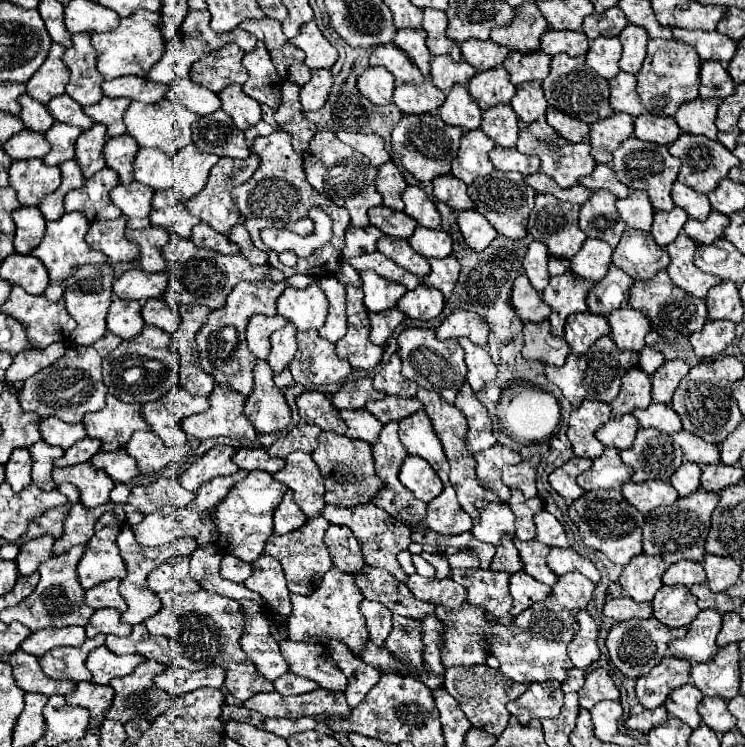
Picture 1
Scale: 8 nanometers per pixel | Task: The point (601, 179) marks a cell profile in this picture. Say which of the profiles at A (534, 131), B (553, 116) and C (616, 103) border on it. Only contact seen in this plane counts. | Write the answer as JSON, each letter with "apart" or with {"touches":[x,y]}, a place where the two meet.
{"A":{"touches":[588,174]},"B":"apart","C":"apart"}

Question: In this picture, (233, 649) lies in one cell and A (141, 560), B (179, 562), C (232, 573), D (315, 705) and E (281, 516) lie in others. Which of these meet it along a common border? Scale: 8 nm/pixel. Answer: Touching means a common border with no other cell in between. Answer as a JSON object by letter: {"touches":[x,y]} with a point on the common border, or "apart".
{"A":{"touches":[155,613]},"B":{"touches":[180,593]},"C":"apart","D":{"touches":[258,693]},"E":"apart"}

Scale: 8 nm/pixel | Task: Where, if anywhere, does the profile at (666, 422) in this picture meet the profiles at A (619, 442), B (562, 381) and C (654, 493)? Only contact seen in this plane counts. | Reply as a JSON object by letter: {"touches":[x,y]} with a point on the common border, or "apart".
{"A":{"touches":[636,419]},"B":"apart","C":"apart"}

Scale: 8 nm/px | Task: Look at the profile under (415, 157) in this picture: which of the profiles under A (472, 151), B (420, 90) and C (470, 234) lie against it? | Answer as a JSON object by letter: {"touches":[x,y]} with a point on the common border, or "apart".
{"A":{"touches":[456,152]},"B":{"touches":[421,113]},"C":"apart"}

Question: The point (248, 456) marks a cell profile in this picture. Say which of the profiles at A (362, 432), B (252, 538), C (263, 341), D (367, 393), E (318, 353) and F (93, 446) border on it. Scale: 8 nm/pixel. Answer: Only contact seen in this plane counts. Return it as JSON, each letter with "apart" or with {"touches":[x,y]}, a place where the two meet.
{"A":"apart","B":{"touches":[262,471]},"C":"apart","D":"apart","E":"apart","F":"apart"}

